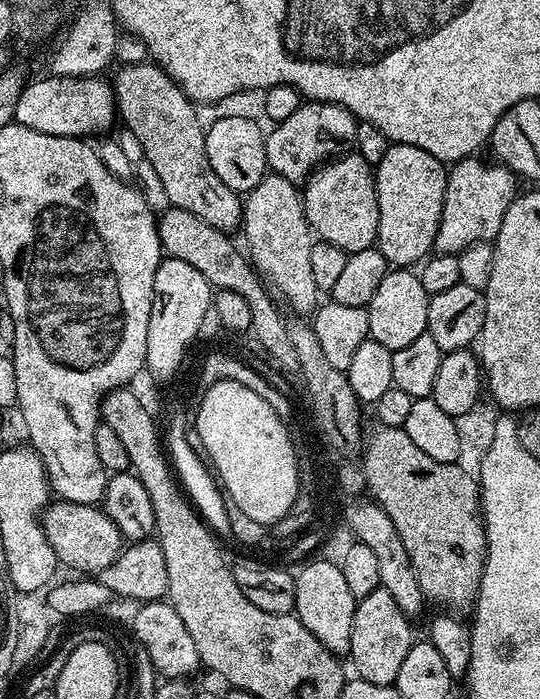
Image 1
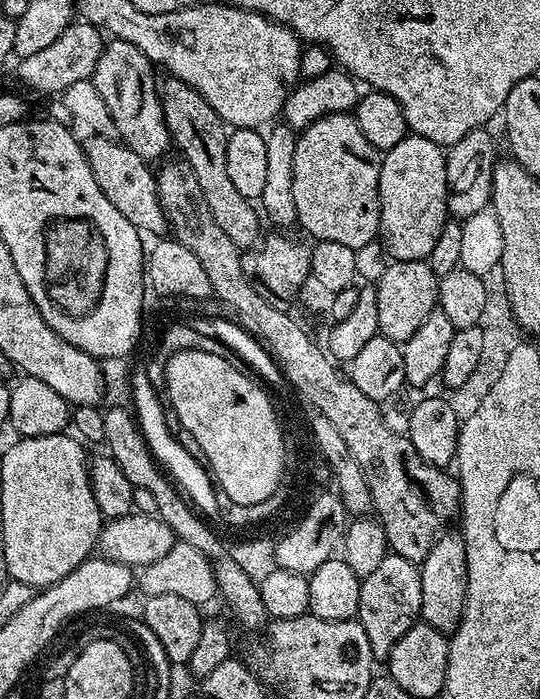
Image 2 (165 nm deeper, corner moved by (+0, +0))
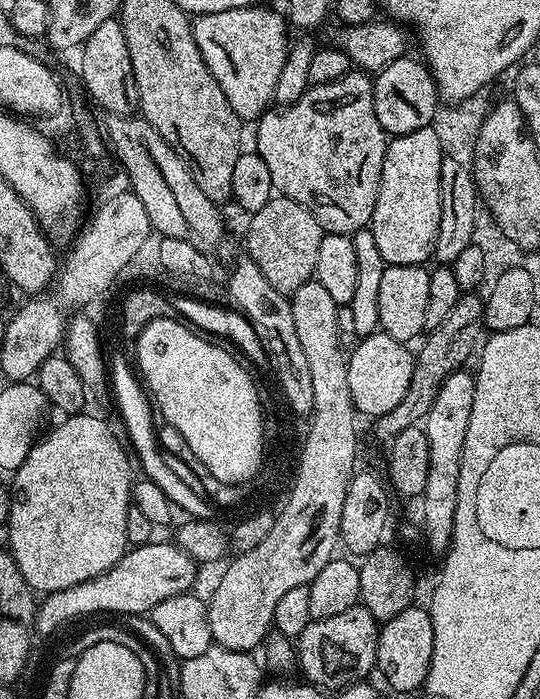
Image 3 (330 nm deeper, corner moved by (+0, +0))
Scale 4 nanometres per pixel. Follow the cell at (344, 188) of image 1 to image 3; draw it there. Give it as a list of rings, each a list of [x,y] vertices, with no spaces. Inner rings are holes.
[[[350,70],[342,78],[338,78],[334,82],[312,84],[302,94],[302,98],[298,98],[298,102],[294,102],[285,108],[273,107],[265,112],[263,116],[259,117],[258,123],[255,125],[257,128],[254,151],[262,158],[262,162],[266,162],[266,167],[270,169],[273,189],[285,198],[293,199],[299,206],[304,206],[317,219],[325,233],[351,237],[353,232],[369,227],[372,223],[374,206],[378,202],[378,186],[382,178],[382,162],[386,158],[386,150],[388,149],[388,141],[390,139],[388,133],[382,130],[382,122],[378,122],[378,114],[374,114],[372,81],[373,77],[371,75],[359,70]]]

